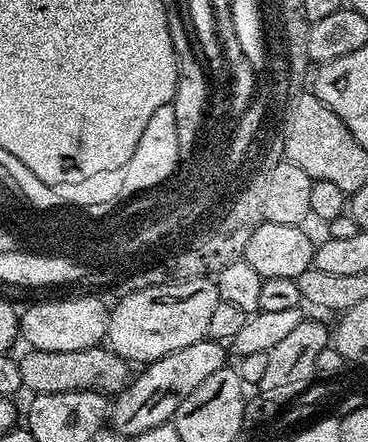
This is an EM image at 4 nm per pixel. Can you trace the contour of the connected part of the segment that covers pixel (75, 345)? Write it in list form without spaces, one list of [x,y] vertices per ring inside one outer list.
[[[79,295],[76,299],[47,299],[32,307],[22,308],[19,317],[19,333],[28,348],[37,351],[76,351],[100,346],[107,338],[108,304],[103,304],[95,295]]]

